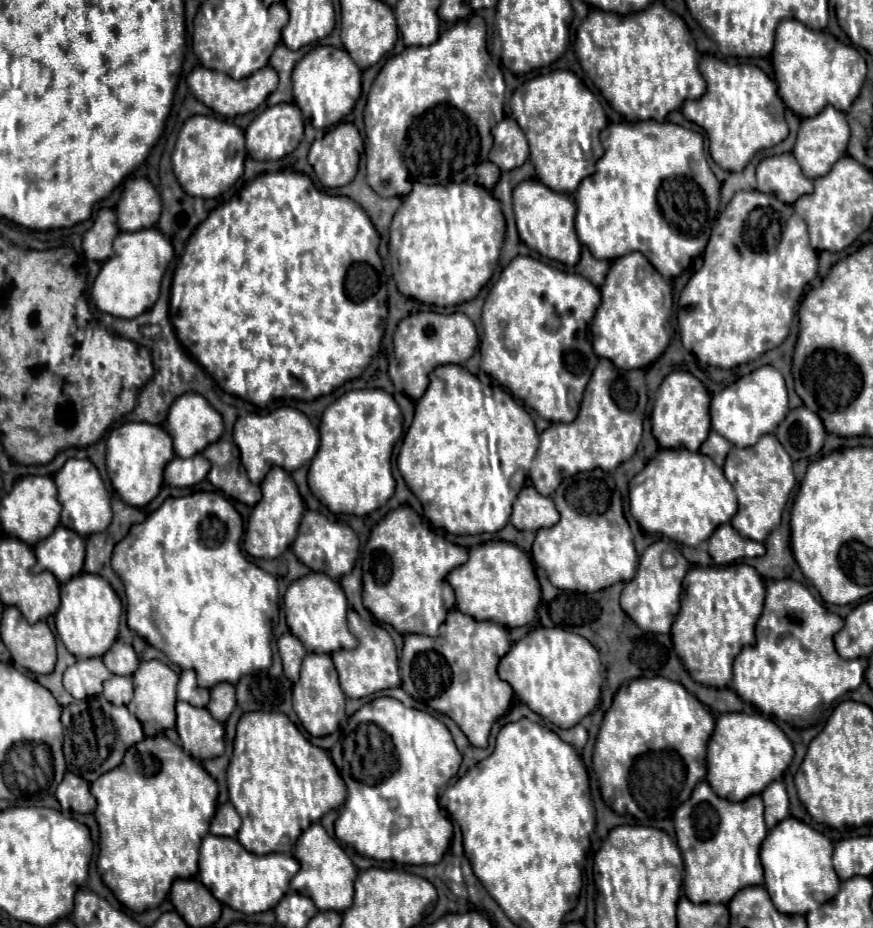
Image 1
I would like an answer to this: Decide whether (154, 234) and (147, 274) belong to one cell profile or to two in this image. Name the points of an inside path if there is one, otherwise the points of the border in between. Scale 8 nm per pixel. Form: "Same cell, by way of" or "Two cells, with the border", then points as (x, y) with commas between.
Same cell, by way of (150, 254)

